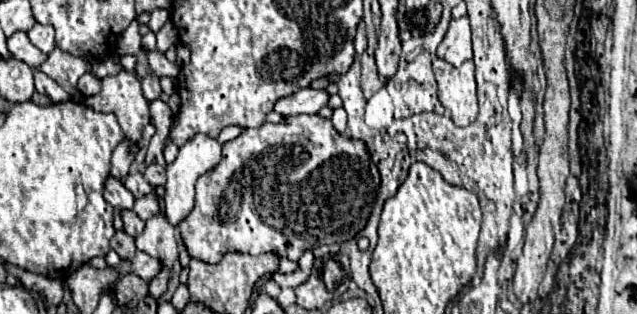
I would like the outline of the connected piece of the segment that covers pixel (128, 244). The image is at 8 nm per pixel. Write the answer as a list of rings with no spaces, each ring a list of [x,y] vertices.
[[[116,231],[116,235],[110,239],[110,247],[120,255],[120,259],[130,259],[136,253],[134,237],[126,235],[124,231]]]

